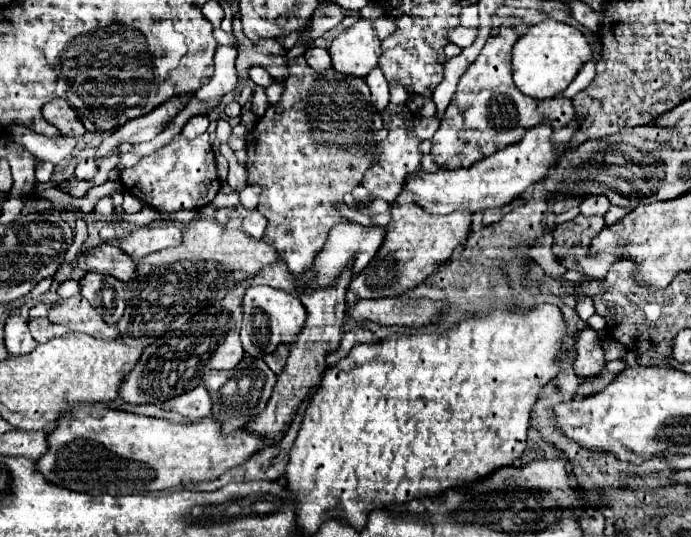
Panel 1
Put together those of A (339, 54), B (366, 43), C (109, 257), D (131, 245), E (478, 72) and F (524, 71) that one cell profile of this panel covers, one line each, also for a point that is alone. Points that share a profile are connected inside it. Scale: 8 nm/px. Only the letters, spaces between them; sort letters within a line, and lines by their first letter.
A B
C
D
E
F

